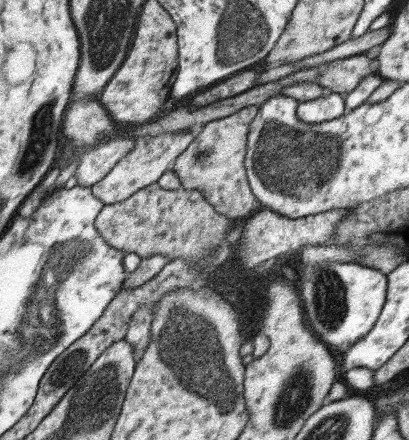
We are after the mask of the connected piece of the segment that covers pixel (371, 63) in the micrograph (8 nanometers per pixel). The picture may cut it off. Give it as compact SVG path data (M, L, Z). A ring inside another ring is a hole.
M377 49L330 62L315 82L330 93L348 94L363 78L376 72L376 52Z

